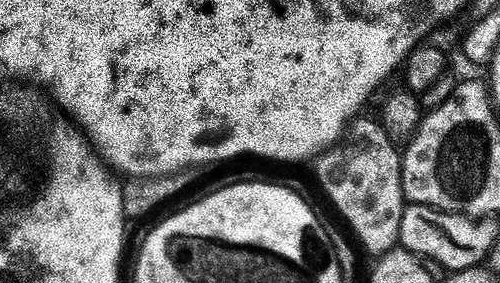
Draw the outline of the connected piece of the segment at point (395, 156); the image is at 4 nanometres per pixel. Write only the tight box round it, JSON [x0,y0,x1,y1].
[314,116,406,227]

